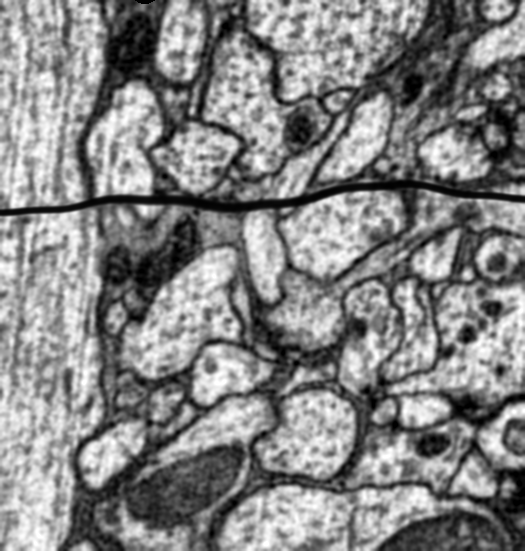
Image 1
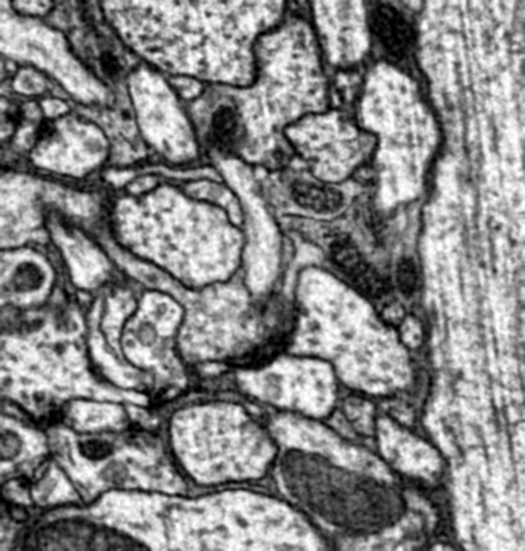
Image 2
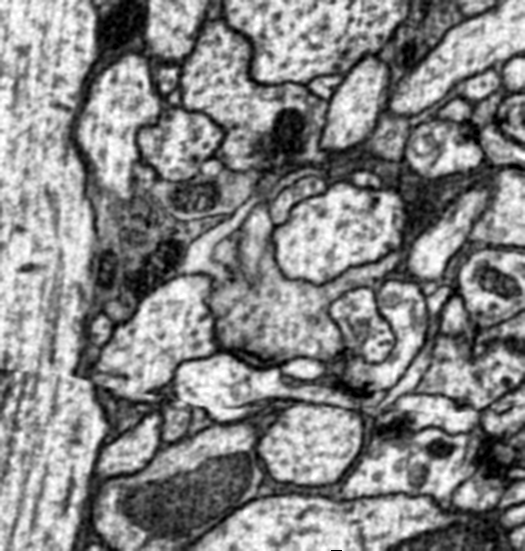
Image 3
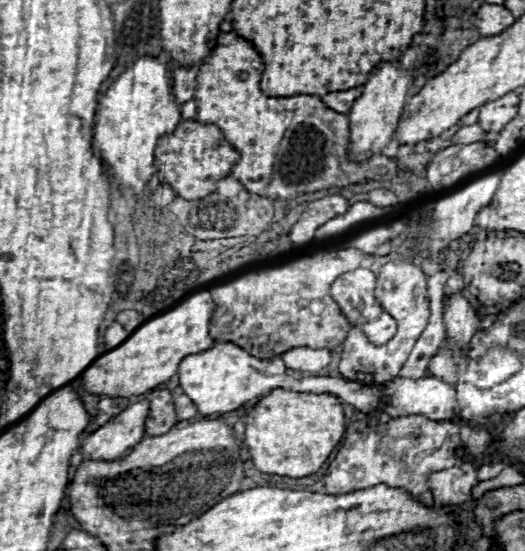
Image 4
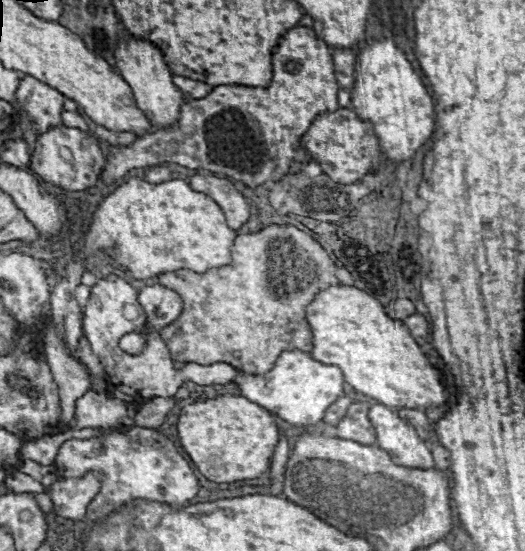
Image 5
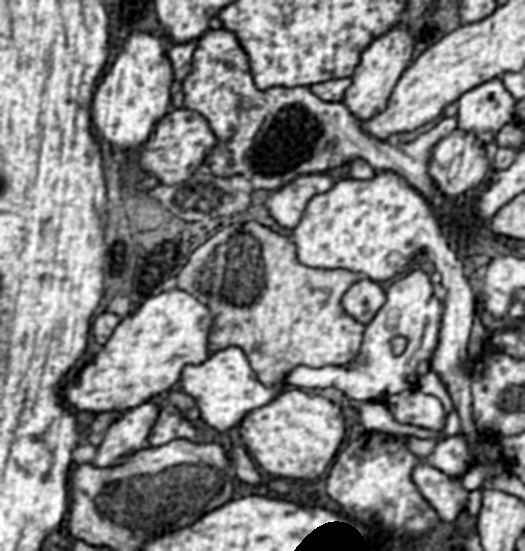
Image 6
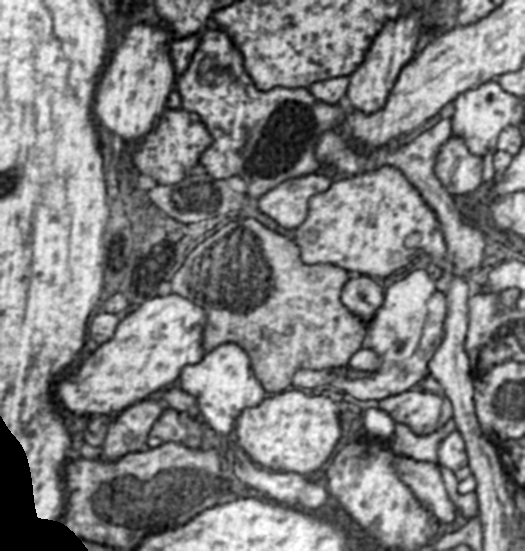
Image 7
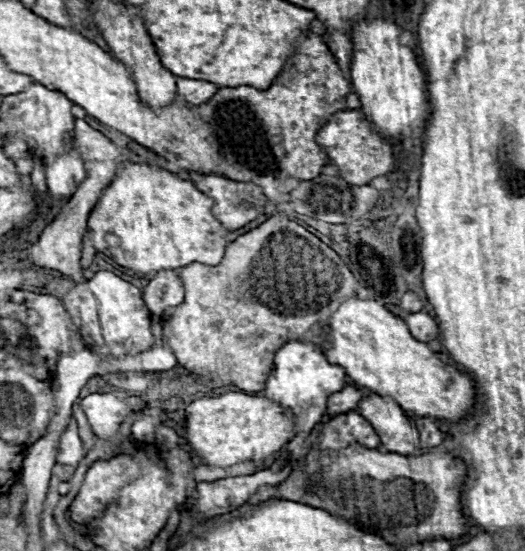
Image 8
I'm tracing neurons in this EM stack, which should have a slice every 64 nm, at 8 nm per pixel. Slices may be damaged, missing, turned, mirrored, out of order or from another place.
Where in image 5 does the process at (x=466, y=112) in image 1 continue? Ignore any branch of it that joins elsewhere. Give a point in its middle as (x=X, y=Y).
(x=69, y=119)

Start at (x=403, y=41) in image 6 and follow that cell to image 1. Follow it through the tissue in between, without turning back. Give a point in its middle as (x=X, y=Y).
(x=365, y=142)

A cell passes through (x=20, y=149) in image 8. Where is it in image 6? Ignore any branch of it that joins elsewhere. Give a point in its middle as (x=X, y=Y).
(x=511, y=136)

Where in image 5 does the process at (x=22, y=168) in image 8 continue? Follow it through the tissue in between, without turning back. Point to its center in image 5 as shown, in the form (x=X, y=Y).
(x=14, y=153)

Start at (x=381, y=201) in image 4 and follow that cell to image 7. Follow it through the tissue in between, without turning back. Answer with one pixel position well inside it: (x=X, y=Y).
(x=463, y=59)

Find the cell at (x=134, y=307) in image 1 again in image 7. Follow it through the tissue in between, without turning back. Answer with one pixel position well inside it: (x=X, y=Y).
(x=118, y=304)

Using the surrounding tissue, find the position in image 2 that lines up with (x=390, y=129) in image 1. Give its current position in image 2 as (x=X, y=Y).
(x=134, y=116)

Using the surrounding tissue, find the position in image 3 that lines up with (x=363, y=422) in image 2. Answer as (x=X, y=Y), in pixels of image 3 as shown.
(x=172, y=423)

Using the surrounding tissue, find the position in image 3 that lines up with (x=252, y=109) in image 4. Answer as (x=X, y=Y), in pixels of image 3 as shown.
(x=234, y=96)

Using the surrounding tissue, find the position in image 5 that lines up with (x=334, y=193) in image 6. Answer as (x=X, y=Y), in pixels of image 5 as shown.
(x=190, y=193)

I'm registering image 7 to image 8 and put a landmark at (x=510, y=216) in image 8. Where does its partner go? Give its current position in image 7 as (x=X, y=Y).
(x=14, y=216)

